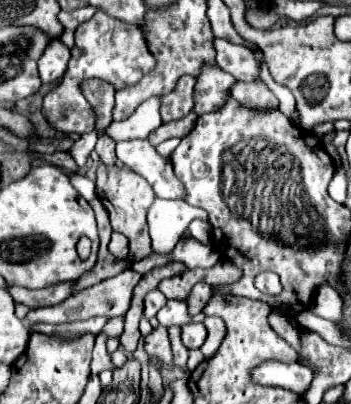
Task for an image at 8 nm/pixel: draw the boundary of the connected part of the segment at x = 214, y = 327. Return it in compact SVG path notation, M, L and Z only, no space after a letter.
M214 316L206 318L204 324L206 324L206 328L208 328L208 338L206 338L206 342L202 344L200 350L202 350L202 354L204 354L206 358L210 358L210 356L218 350L220 342L222 342L226 335L226 325L223 320L214 318Z

